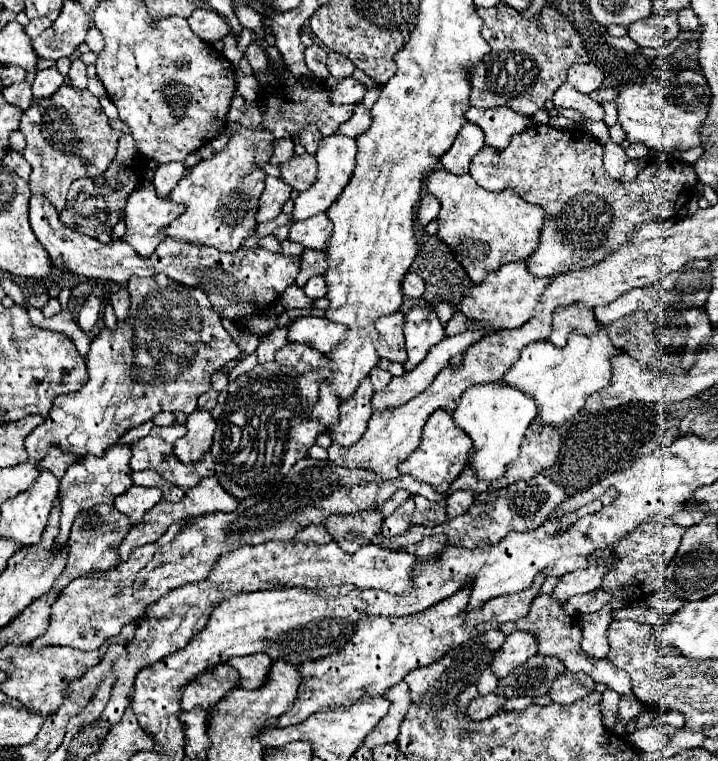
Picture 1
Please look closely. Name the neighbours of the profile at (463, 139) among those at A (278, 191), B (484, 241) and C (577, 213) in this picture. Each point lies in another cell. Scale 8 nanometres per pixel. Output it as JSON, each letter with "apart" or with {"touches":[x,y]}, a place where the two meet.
{"A":"apart","B":{"touches":[451,171]},"C":{"touches":[474,156]}}

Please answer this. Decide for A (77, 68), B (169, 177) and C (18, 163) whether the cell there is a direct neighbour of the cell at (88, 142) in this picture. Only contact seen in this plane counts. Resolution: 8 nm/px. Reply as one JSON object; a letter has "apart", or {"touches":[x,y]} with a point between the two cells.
{"A":{"touches":[74,87]},"B":"apart","C":{"touches":[29,165]}}

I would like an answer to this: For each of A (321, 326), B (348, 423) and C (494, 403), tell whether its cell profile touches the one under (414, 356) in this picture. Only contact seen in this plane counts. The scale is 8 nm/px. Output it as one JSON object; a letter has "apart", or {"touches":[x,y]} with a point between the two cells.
{"A":"apart","B":"apart","C":"apart"}

